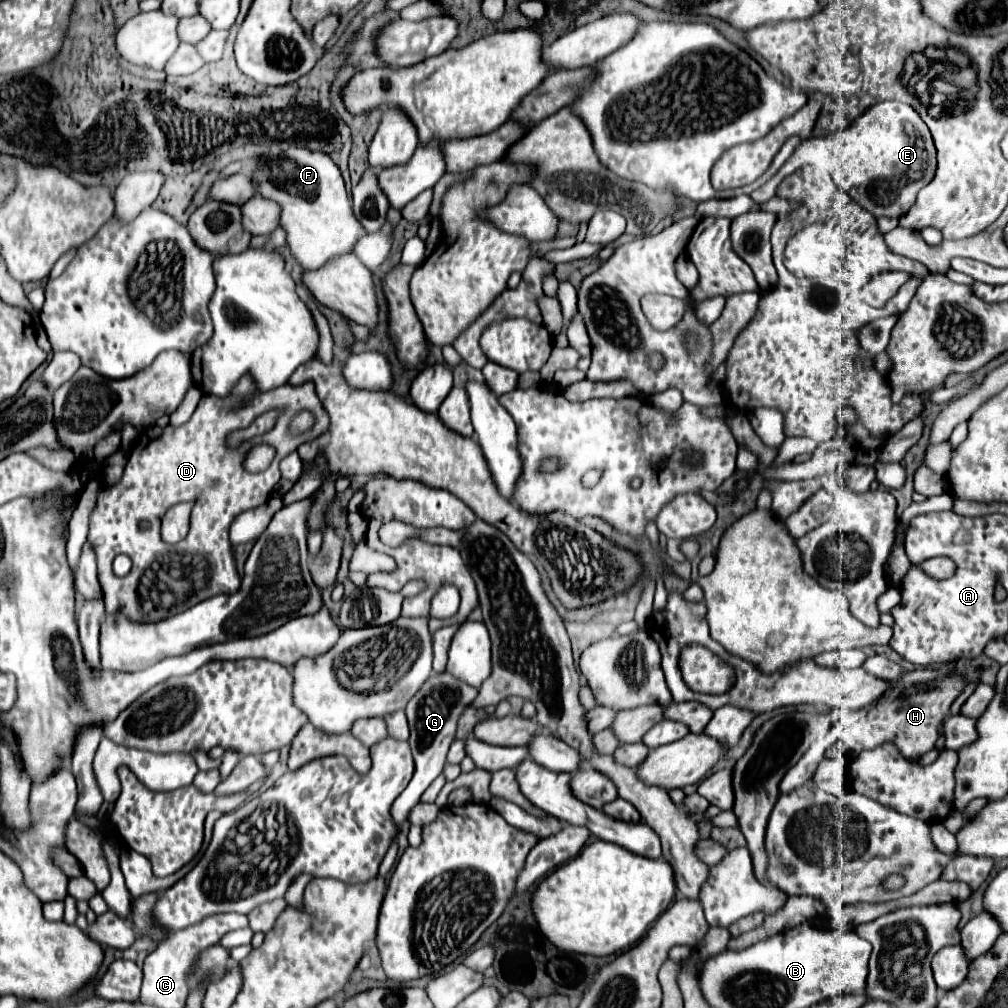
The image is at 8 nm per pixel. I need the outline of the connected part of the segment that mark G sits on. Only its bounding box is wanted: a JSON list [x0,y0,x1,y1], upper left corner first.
[391,673,477,837]

